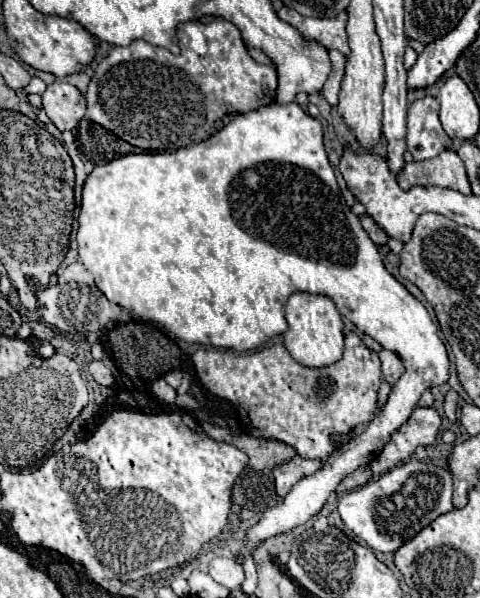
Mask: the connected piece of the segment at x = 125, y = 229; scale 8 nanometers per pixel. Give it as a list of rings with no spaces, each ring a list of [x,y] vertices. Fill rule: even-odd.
[[[275,102],[253,112],[237,114],[215,136],[187,148],[173,152],[125,154],[95,166],[81,192],[81,212],[77,222],[79,260],[95,276],[95,284],[107,300],[127,308],[144,322],[163,328],[179,340],[231,348],[237,352],[257,348],[285,332],[287,322],[283,306],[287,298],[293,292],[311,292],[331,298],[341,316],[351,320],[363,334],[377,340],[385,350],[395,352],[405,364],[405,374],[393,386],[387,404],[379,408],[365,432],[353,434],[345,446],[335,450],[335,454],[323,462],[321,470],[297,482],[279,506],[265,510],[263,518],[247,530],[249,544],[235,558],[237,562],[243,562],[245,554],[257,544],[275,534],[289,532],[317,514],[345,476],[369,464],[369,460],[381,452],[391,434],[411,416],[421,394],[431,386],[445,384],[449,378],[445,344],[441,342],[427,308],[383,266],[377,246],[341,198],[333,168],[323,148],[321,122],[307,116],[295,102]],[[231,198],[239,198],[241,228]]]

